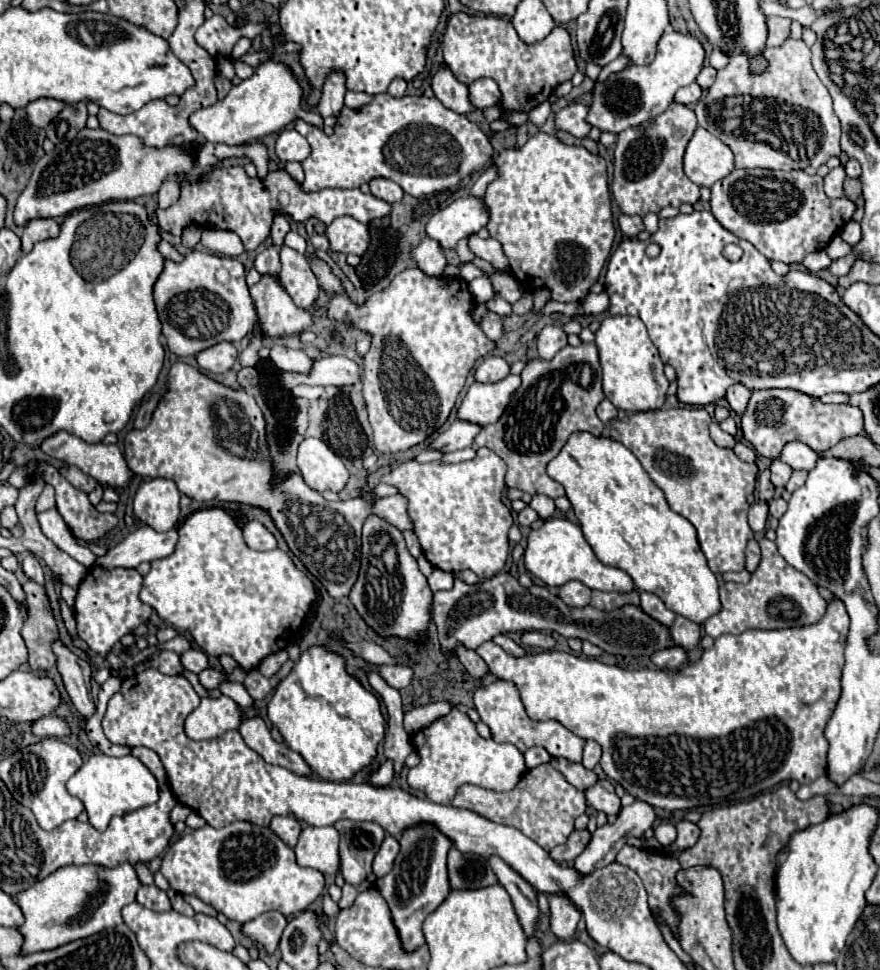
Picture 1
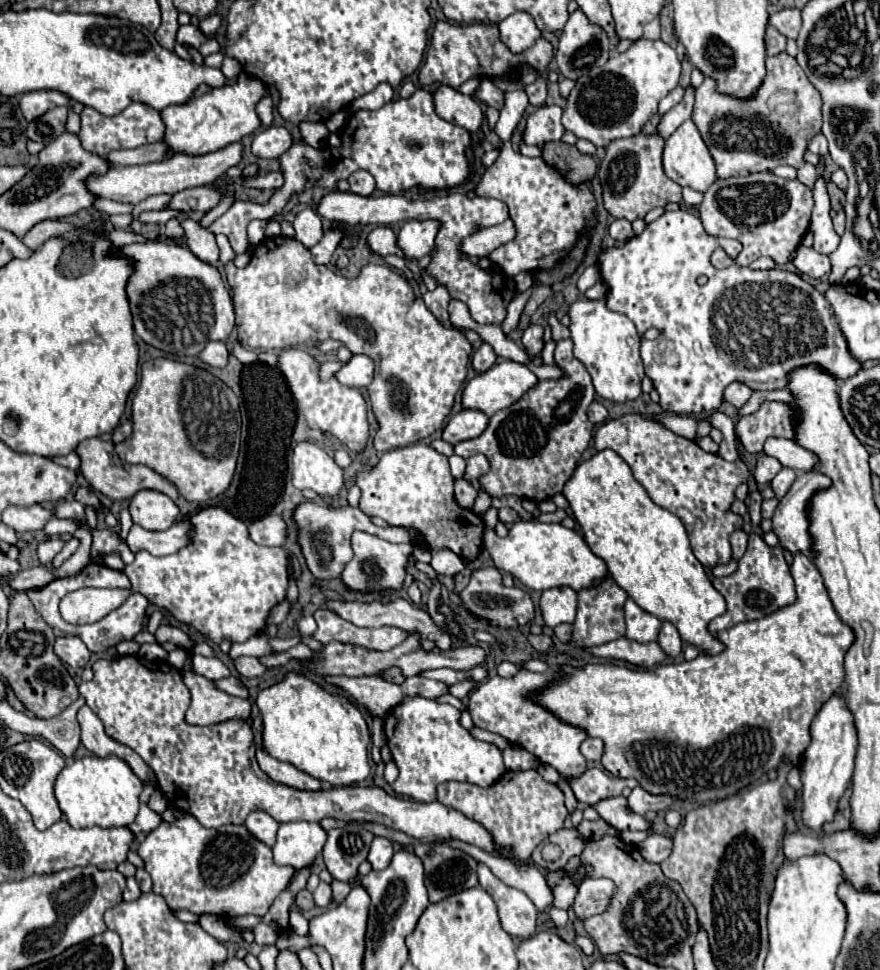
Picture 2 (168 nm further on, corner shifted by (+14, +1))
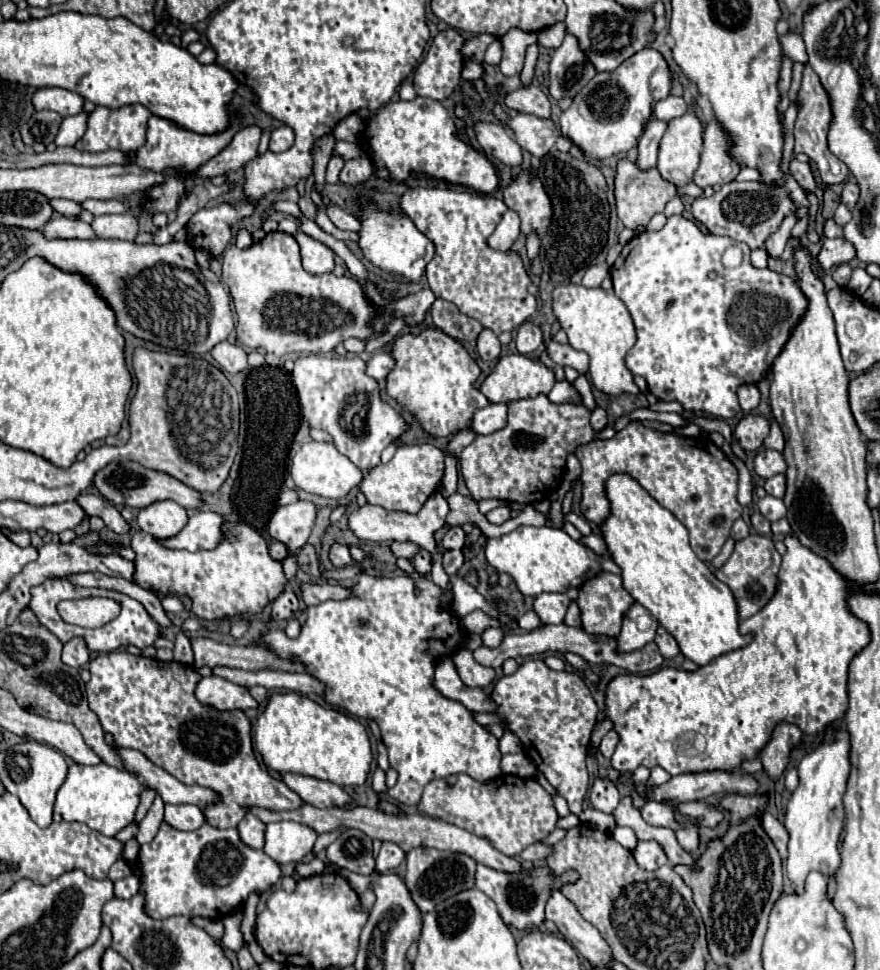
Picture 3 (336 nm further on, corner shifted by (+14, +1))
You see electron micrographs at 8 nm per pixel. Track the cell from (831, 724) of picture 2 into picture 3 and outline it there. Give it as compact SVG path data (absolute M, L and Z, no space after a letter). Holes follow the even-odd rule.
M829 727L819 747L809 751L801 759L797 769L799 769L799 787L793 791L785 813L785 829L789 833L789 857L785 861L785 869L793 885L793 891L801 893L805 891L805 879L811 871L827 875L829 885L833 885L835 871L841 867L841 855L837 847L845 821L841 797L845 793L847 777L851 771L847 731L833 731Z

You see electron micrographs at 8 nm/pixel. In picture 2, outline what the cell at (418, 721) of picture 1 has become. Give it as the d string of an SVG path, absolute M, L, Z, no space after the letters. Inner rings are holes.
M473 681L455 683L455 685L451 685L451 687L449 687L449 693L451 693L451 695L455 695L455 697L459 697L459 699L465 699L473 687L475 687L475 683L473 683Z

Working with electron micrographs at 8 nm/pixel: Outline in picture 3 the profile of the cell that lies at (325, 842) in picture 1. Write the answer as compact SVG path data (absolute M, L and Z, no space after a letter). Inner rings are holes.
M295 821L269 823L263 851L277 863L299 863L311 853L317 833Z

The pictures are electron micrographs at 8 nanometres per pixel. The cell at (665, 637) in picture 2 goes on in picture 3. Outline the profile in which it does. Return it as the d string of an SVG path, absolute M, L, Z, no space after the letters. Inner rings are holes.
M659 627L657 629L657 635L655 635L655 643L657 643L657 647L659 647L659 651L661 651L661 655L663 657L667 657L667 659L671 659L671 657L675 657L677 653L679 653L679 645L677 645L677 641L663 629L663 627Z

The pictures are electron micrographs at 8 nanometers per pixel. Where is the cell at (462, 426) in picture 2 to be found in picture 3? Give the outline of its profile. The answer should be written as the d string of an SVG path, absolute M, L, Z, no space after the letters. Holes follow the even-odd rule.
M491 403L473 415L471 429L477 431L479 435L489 435L489 433L505 427L505 419L507 419L507 405L505 403Z

